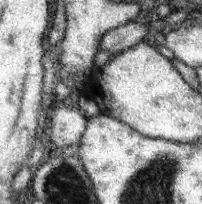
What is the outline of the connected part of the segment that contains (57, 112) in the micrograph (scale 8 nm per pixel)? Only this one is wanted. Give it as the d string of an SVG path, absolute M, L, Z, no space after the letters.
M65 105L49 109L47 125L49 127L49 138L56 148L66 150L71 145L78 144L87 119L77 106L68 107Z

